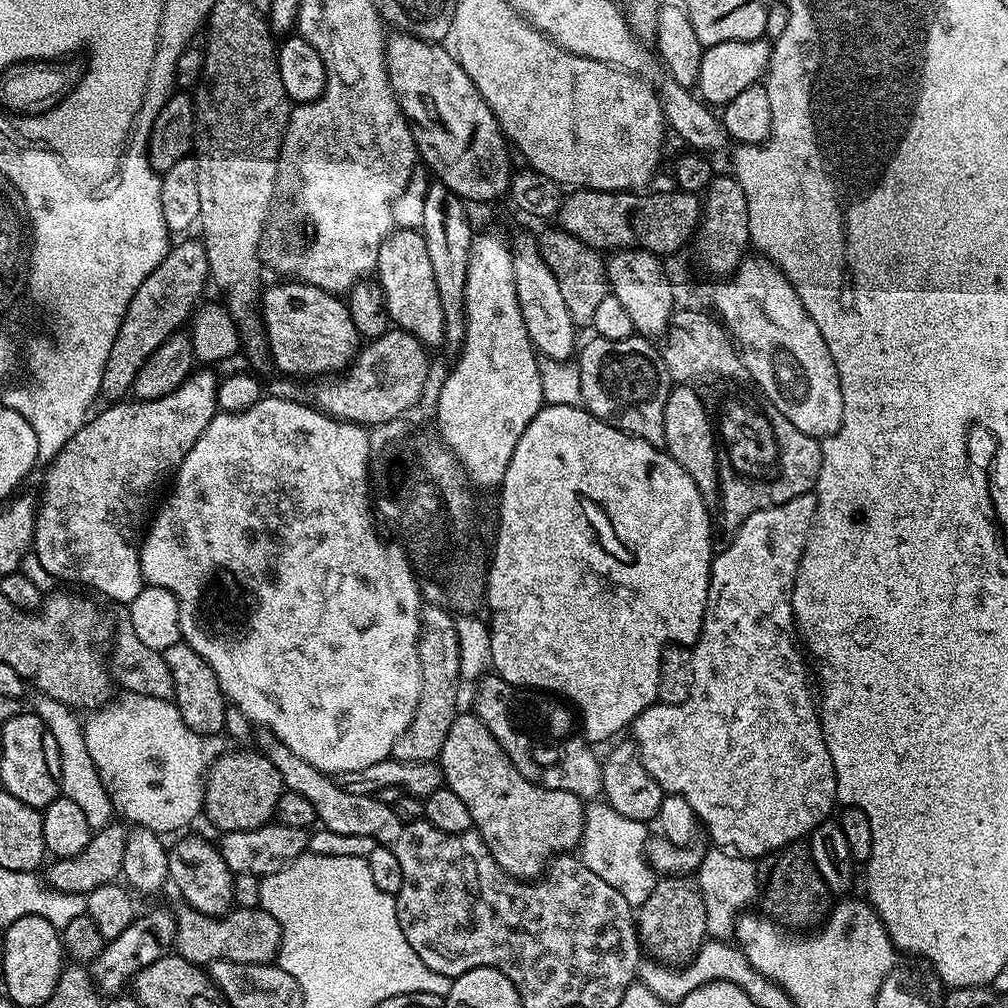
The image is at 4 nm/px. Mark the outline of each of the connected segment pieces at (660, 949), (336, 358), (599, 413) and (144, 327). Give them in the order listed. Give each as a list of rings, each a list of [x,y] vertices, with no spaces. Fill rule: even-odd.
[[[661,875],[657,879],[650,898],[638,909],[638,935],[643,951],[653,952],[660,962],[684,962],[695,956],[696,951],[704,944],[708,936],[706,926],[706,905],[700,887],[695,879],[687,875]]]
[[[284,282],[265,287],[262,292],[262,315],[268,335],[268,350],[273,365],[277,364],[288,376],[312,376],[324,378],[329,374],[343,373],[356,359],[362,338],[348,313],[348,305],[339,295],[299,282]]]
[[[639,334],[625,340],[592,338],[585,348],[583,345],[579,349],[578,363],[583,407],[602,422],[660,446],[664,442],[666,398],[672,393],[674,382],[664,365],[661,349],[652,344],[655,343]]]
[[[184,238],[181,244],[173,243],[169,247],[166,258],[158,262],[146,282],[134,290],[134,298],[130,298],[130,306],[126,306],[126,314],[122,318],[122,326],[114,338],[114,346],[110,346],[110,358],[106,358],[106,370],[102,370],[100,396],[108,402],[120,402],[131,393],[134,378],[138,378],[138,370],[170,338],[181,331],[189,323],[194,309],[201,303],[200,295],[204,292],[204,283],[209,283],[208,258],[203,243],[199,239]]]

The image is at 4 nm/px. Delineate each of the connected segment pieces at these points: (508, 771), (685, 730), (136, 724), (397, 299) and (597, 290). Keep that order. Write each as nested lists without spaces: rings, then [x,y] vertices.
[[[461,711],[454,718],[450,734],[446,734],[446,742],[442,742],[438,763],[444,784],[454,790],[458,798],[462,798],[462,803],[470,810],[473,829],[479,832],[498,866],[502,866],[509,876],[515,876],[517,880],[535,881],[543,877],[555,857],[571,853],[579,845],[584,829],[585,801],[566,790],[550,790],[527,780],[511,764],[490,730],[471,711]]]
[[[809,494],[790,498],[788,502],[782,502],[771,508],[758,510],[754,514],[750,514],[750,518],[746,518],[746,522],[742,522],[742,526],[738,530],[738,534],[734,534],[730,546],[719,549],[712,557],[712,573],[708,583],[708,601],[704,611],[702,630],[695,644],[691,645],[694,678],[686,702],[681,704],[657,702],[642,714],[638,714],[638,718],[633,720],[630,725],[630,733],[632,732],[633,736],[631,739],[636,745],[642,766],[646,766],[650,778],[654,778],[654,782],[658,782],[658,786],[662,786],[665,794],[678,794],[682,798],[686,798],[686,802],[690,802],[690,806],[694,806],[696,819],[702,825],[703,831],[704,828],[708,831],[708,836],[712,839],[711,843],[727,851],[735,852],[738,856],[759,858],[767,852],[773,852],[787,844],[803,841],[812,835],[812,831],[823,820],[827,820],[833,815],[838,804],[834,762],[830,758],[830,750],[826,750],[826,742],[820,729],[818,704],[814,699],[814,688],[813,685],[812,688],[808,685],[810,668],[806,663],[805,653],[798,643],[796,619],[792,616],[794,582],[815,517],[816,498],[815,495]]]
[[[124,692],[109,700],[104,707],[95,709],[89,716],[92,717],[83,721],[86,747],[90,750],[90,757],[110,802],[119,815],[125,816],[123,819],[129,825],[148,827],[159,834],[179,833],[184,830],[179,828],[186,827],[196,815],[201,815],[206,779],[205,741],[197,732],[190,730],[186,722],[182,722],[182,714],[172,700]]]
[[[397,227],[382,242],[378,250],[378,262],[376,263],[375,279],[384,291],[384,305],[388,307],[388,319],[395,327],[410,333],[418,338],[421,344],[444,344],[444,311],[442,302],[438,298],[438,285],[434,283],[434,270],[430,267],[430,254],[426,254],[426,238],[423,232],[412,228]]]
[[[552,226],[549,232],[539,233],[538,243],[546,266],[550,266],[550,274],[554,274],[554,279],[558,281],[558,291],[566,302],[566,310],[570,310],[570,318],[578,326],[591,325],[602,298],[610,295],[605,257],[585,241],[556,226]]]

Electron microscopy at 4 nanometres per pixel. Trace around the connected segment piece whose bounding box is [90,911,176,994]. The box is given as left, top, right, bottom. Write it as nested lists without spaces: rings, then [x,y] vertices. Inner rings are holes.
[[[148,912],[137,915],[136,920],[118,934],[118,938],[105,943],[102,954],[91,961],[90,971],[92,979],[101,993],[116,994],[119,988],[127,989],[130,981],[135,978],[150,962],[154,962],[160,956],[171,953],[175,942],[176,917],[168,912]]]

